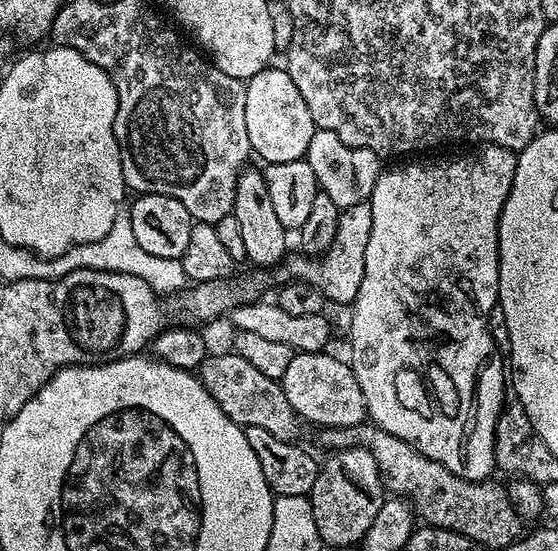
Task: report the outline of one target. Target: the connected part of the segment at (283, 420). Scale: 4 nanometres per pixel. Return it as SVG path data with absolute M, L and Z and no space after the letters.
M228 353L228 355L212 354L199 366L197 377L203 387L217 401L221 413L229 417L244 429L256 427L273 433L273 437L281 437L281 441L292 442L299 431L301 421L296 415L293 405L289 405L289 397L285 397L280 380L265 377L254 365L249 365L245 357Z

